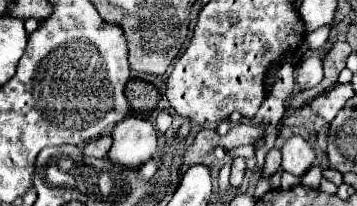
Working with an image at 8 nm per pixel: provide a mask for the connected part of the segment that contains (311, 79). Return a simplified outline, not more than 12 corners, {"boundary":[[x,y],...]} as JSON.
{"boundary":[[309,54],[297,66],[297,82],[313,88],[323,80],[323,62]]}

